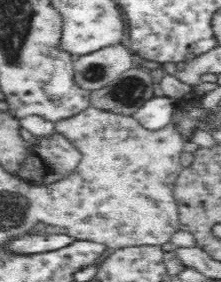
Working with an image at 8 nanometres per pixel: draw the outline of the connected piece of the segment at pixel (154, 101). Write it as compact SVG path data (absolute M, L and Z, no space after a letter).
M154 97L145 100L143 104L133 112L137 122L145 129L158 131L171 123L172 97Z

